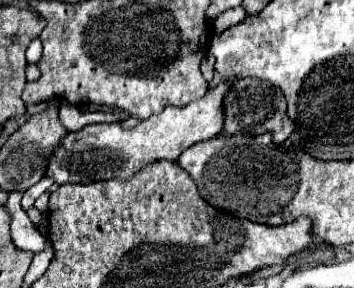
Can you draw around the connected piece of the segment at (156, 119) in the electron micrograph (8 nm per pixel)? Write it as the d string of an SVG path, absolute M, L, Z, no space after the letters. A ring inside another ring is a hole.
M219 84L217 88L207 90L201 100L185 108L167 106L161 114L155 114L129 130L123 130L119 124L89 124L77 132L69 132L51 152L45 178L51 178L57 184L77 184L109 178L123 180L131 178L139 168L153 160L163 158L175 162L179 154L189 146L209 140L221 132L223 96L227 90L229 84Z

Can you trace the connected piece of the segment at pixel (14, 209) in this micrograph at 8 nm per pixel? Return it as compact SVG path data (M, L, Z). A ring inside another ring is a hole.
M13 191L7 202L3 204L5 210L11 216L11 238L17 248L29 250L29 252L41 252L45 250L45 238L41 232L31 224L29 216L25 216L25 210L21 207L23 192Z

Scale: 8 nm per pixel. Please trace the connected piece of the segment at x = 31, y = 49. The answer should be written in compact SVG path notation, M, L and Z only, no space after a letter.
M35 38L35 40L31 40L31 44L25 50L25 58L29 64L35 64L35 62L39 62L39 56L41 56L41 40Z

